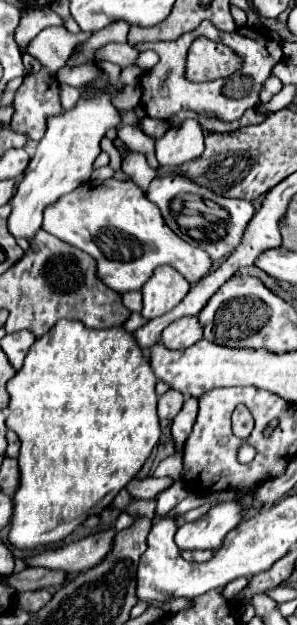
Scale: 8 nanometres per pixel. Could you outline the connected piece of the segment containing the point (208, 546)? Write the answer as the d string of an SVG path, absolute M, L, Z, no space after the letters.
M237 500L213 506L195 522L183 524L175 534L181 550L217 550L223 538L243 520L243 506Z

